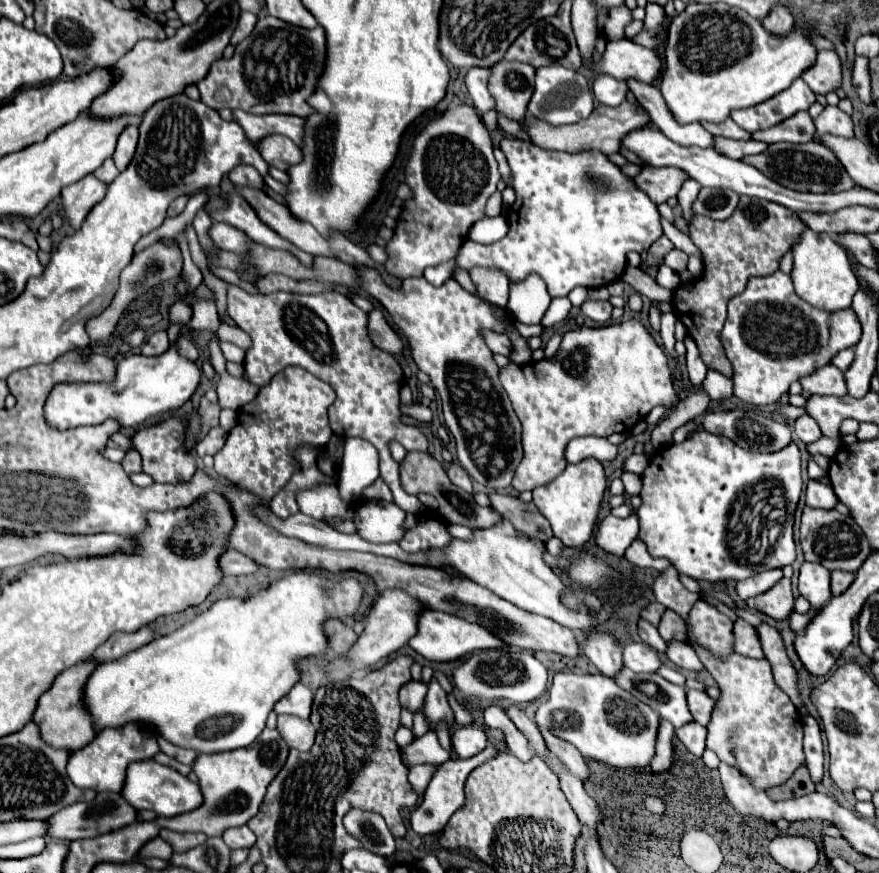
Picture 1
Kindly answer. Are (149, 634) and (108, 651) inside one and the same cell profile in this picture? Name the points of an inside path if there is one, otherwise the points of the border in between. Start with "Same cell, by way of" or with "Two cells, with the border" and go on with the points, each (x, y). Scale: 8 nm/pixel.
Same cell, by way of (108, 644)

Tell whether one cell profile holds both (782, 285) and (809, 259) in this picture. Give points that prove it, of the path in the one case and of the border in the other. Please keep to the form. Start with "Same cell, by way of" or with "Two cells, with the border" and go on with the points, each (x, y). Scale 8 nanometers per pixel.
Two cells, with the border (791, 275), (796, 294), (814, 308), (832, 313), (852, 307)

